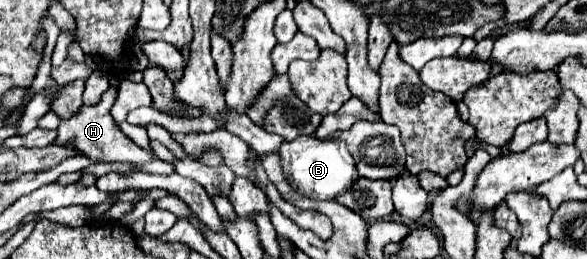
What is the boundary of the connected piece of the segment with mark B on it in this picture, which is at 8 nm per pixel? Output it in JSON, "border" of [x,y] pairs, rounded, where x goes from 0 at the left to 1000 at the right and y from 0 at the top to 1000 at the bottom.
{"border":[[[533,521],[506,529],[499,544],[482,544],[474,595],[492,714],[526,768],[571,768],[581,745],[588,745],[608,691],[605,614],[598,606],[591,560],[581,537],[540,537]]]}

